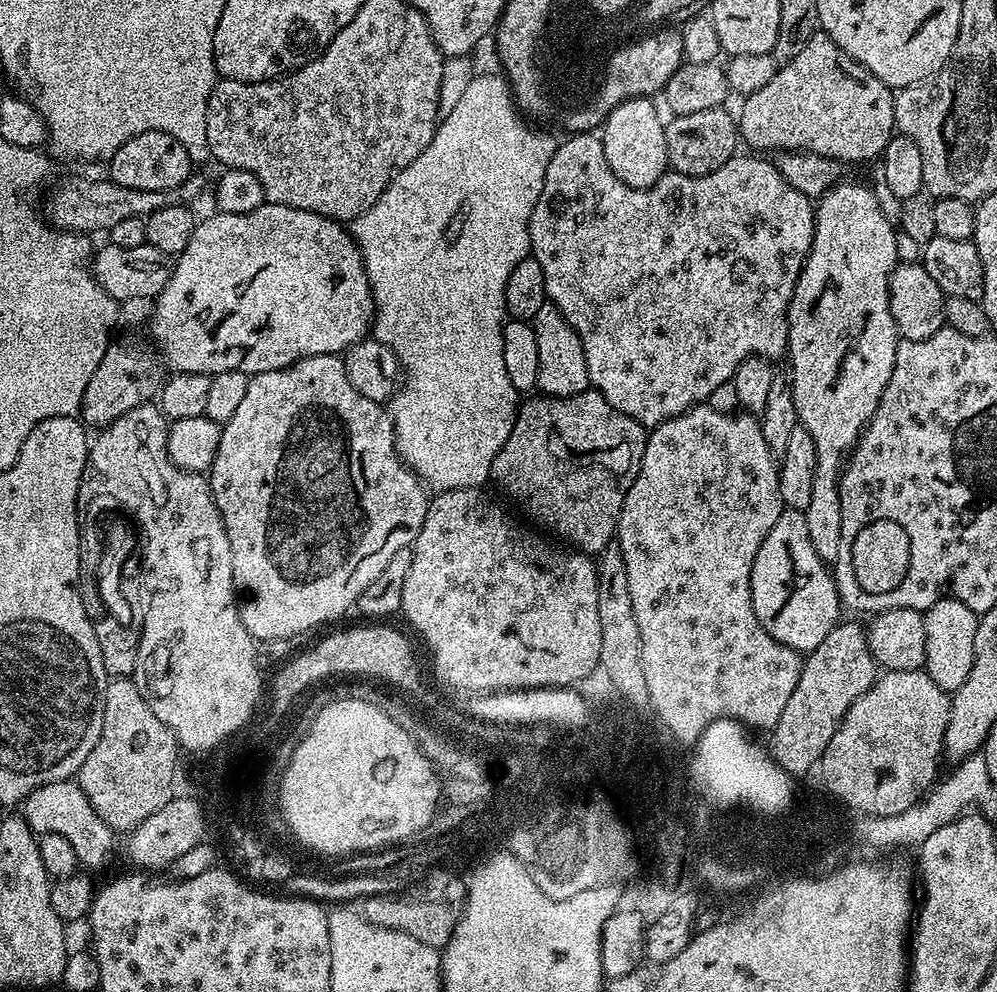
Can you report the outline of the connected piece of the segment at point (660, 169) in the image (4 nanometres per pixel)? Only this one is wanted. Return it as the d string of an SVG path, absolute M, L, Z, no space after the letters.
M648 98L626 100L622 102L602 125L602 150L606 154L606 162L610 162L610 170L626 186L631 188L649 188L669 171L668 151L666 150L665 121L660 120L653 101Z

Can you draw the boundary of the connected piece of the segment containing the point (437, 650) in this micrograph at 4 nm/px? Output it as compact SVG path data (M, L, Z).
M449 488L435 493L428 501L426 518L422 522L422 530L418 530L416 541L410 545L412 561L410 574L406 574L406 582L402 582L402 602L400 612L408 619L408 624L416 632L424 635L428 643L428 652L432 655L432 668L436 676L444 684L469 694L512 692L528 688L569 688L595 667L600 666L602 654L602 626L598 622L598 578L596 566L591 555L572 550L563 552L544 540L539 540L531 527L523 528L512 516L504 513L500 504L495 504L480 488Z

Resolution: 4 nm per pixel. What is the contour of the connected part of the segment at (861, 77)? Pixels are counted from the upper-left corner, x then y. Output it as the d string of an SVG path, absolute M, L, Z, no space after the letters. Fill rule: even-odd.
M822 30L806 42L802 54L788 64L776 69L774 78L762 86L762 90L743 97L744 109L738 112L738 136L749 144L749 149L772 148L771 150L799 150L822 154L831 160L856 164L859 160L883 157L884 147L892 141L896 127L893 89L887 88L870 70L850 58Z

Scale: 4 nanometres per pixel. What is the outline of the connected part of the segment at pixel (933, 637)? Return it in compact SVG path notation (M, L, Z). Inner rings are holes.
M939 600L923 613L926 626L926 654L923 671L946 693L954 693L974 666L974 634L980 621L978 614L957 600Z

